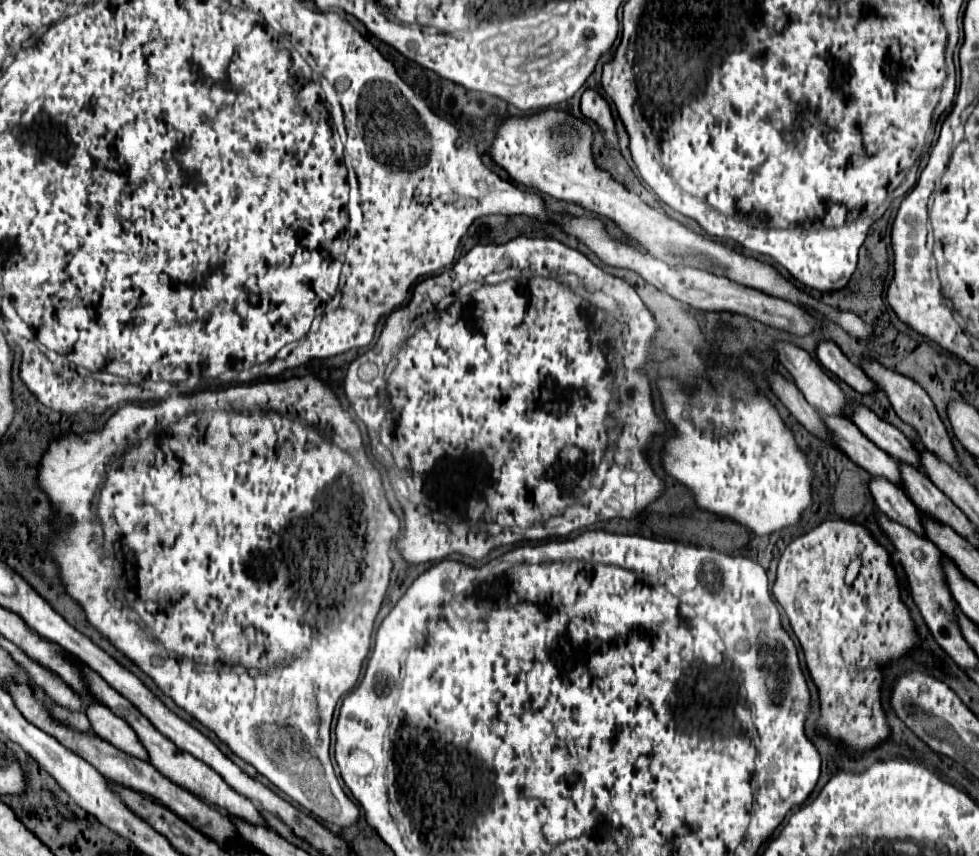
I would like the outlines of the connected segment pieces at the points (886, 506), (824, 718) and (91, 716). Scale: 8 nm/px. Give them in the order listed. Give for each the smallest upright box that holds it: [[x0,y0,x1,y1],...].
[[870,478,924,536],[772,520,918,750],[84,700,148,760]]

